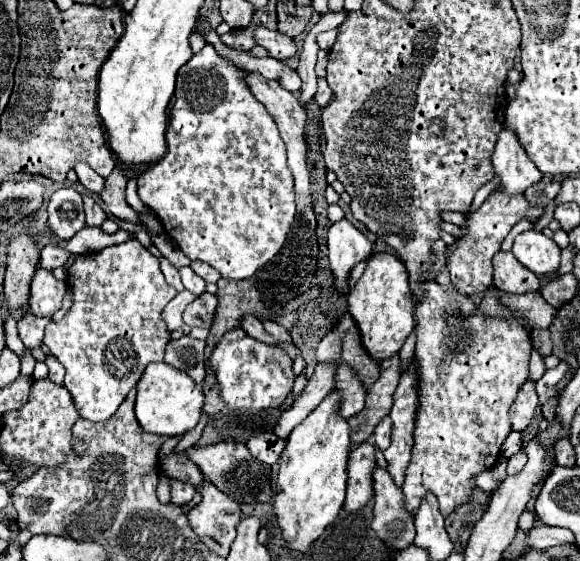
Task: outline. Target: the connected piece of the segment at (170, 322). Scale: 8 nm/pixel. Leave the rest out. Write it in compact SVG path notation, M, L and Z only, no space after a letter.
M181 291L181 293L177 293L169 303L167 303L167 307L165 307L165 311L163 311L163 319L165 319L165 323L167 323L167 327L169 329L179 329L181 325L183 325L183 311L185 311L185 307L191 303L191 301L195 301L197 299L197 295L195 293L191 293L191 291Z

